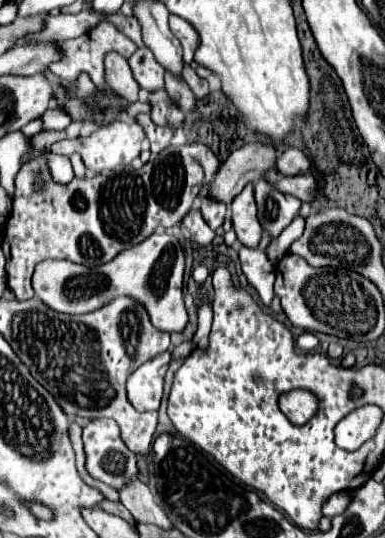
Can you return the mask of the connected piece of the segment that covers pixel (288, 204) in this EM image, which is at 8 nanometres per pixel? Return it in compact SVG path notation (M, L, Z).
M259 180L255 184L255 200L259 208L259 222L269 236L279 236L281 230L291 224L301 208L299 198L279 192L267 180Z

